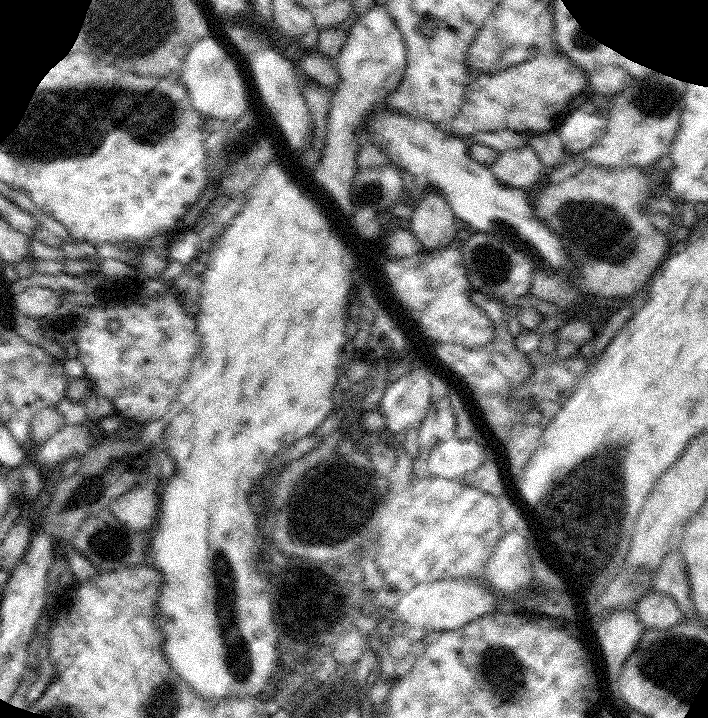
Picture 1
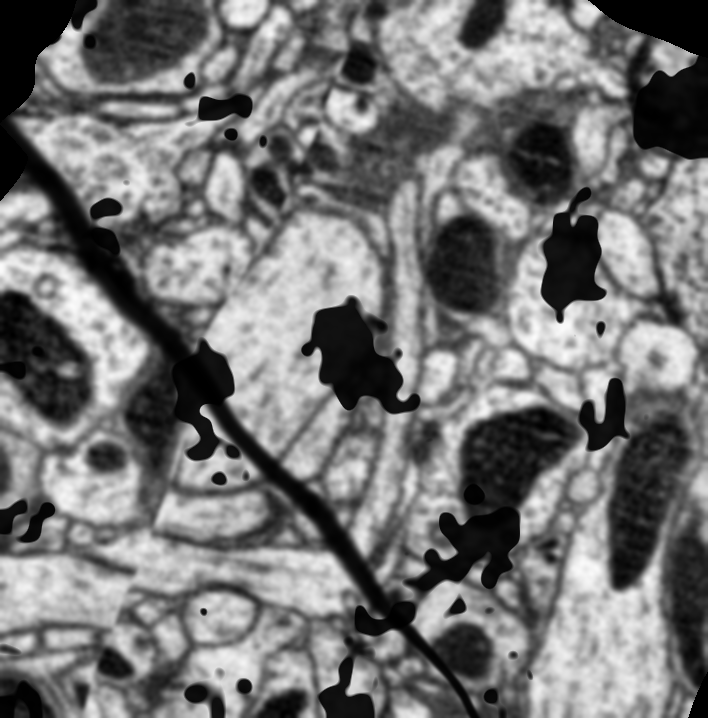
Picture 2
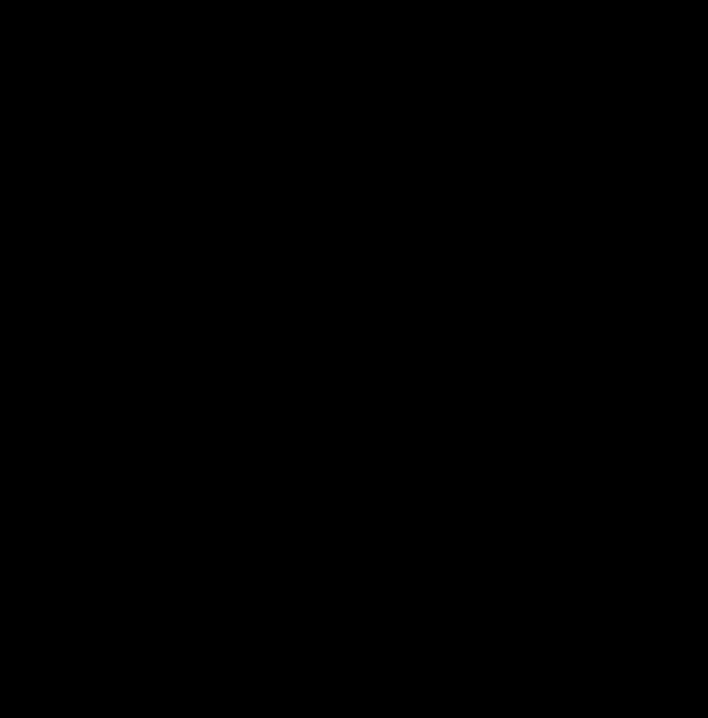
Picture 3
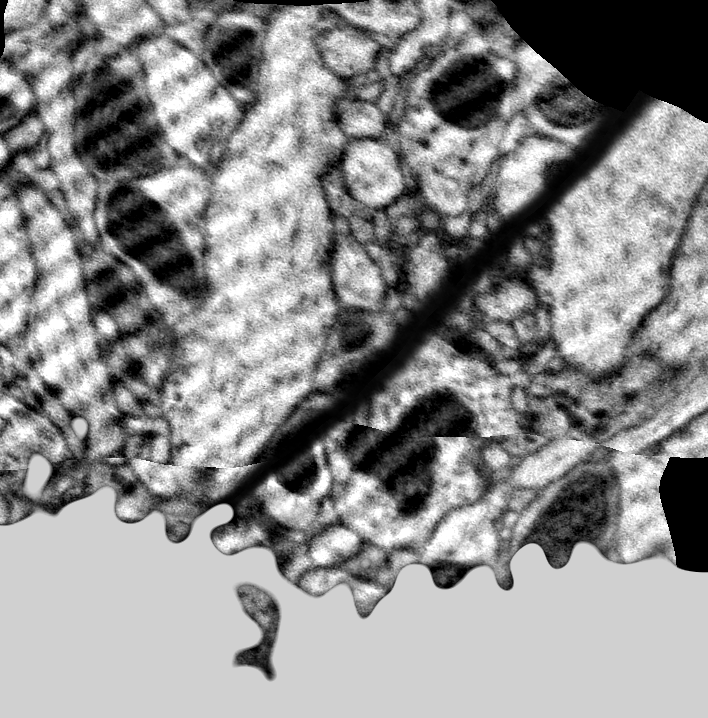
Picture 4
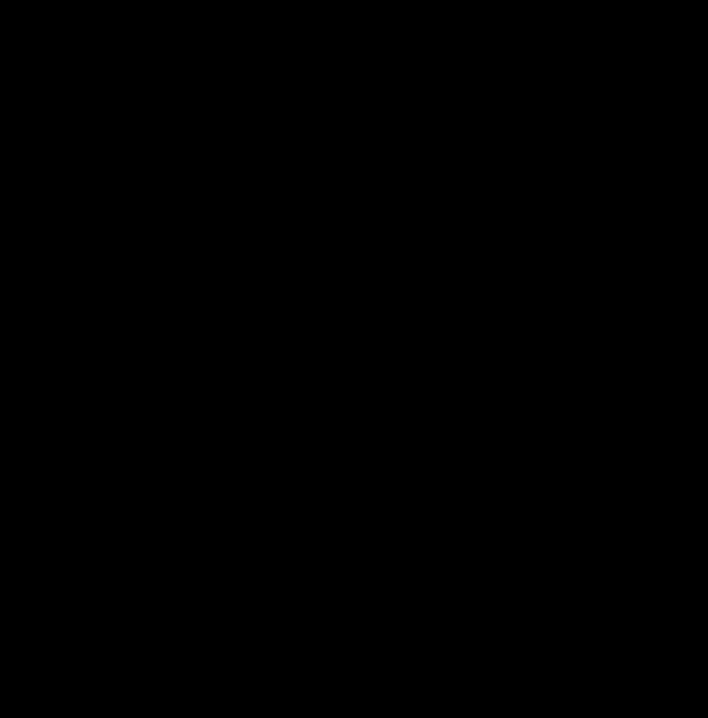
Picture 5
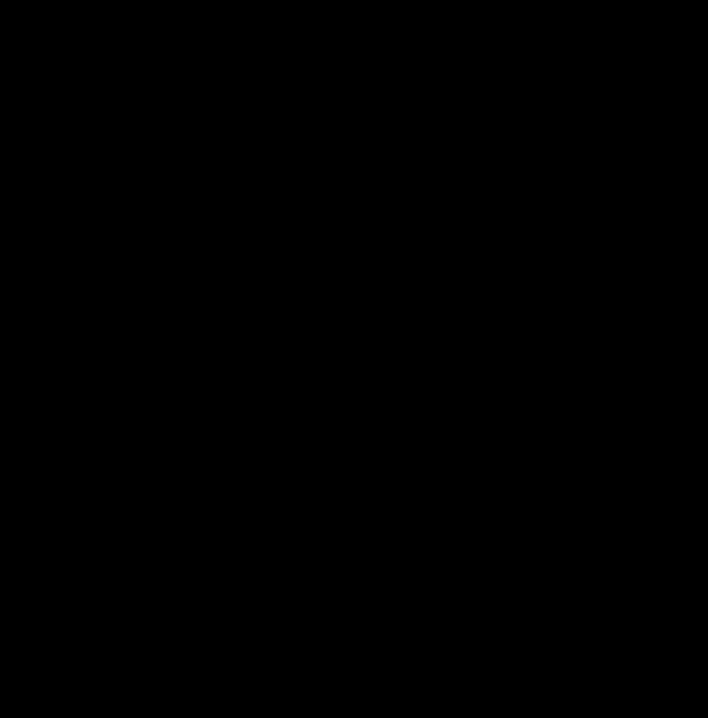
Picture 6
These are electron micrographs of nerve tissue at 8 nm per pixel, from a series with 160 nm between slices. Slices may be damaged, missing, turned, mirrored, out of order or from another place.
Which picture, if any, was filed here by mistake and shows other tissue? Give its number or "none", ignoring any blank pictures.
none

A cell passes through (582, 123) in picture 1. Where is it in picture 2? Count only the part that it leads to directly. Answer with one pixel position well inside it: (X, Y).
(409, 714)

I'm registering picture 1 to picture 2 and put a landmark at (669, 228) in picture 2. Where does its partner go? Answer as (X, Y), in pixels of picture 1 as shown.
(456, 668)

